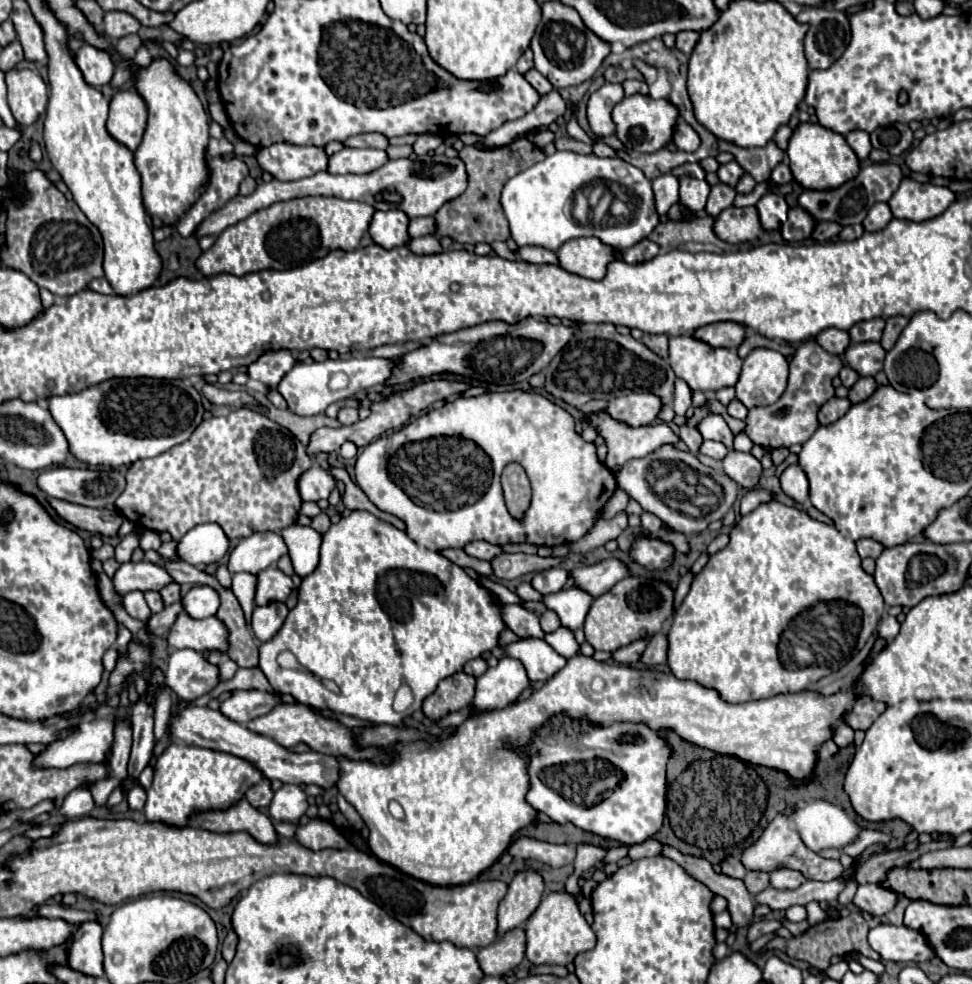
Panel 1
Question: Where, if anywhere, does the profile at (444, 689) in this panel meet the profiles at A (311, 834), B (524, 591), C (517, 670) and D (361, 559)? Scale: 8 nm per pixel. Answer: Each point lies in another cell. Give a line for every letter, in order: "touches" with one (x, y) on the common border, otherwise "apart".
A: apart
B: apart
C: touches (474, 692)
D: touches (437, 685)

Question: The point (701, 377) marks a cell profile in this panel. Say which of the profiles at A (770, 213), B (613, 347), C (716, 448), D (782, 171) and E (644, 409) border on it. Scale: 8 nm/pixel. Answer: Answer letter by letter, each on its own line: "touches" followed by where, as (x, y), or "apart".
A: apart
B: touches (672, 369)
C: apart
D: apart
E: apart

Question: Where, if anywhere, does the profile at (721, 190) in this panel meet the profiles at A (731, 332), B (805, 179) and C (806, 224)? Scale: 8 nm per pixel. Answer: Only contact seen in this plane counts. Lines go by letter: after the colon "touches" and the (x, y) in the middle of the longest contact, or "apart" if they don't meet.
A: apart
B: apart
C: apart

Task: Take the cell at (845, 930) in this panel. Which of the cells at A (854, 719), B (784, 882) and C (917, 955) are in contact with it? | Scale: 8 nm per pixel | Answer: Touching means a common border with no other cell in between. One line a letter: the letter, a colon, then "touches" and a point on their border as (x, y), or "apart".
A: apart
B: apart
C: touches (875, 926)

